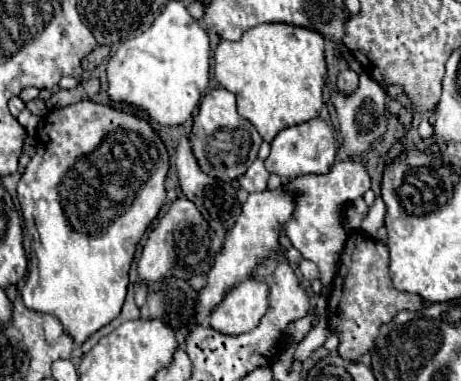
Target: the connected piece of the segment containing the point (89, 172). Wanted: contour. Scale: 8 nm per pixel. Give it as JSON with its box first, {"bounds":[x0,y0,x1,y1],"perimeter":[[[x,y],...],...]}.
{"bounds":[18,100,170,344],"perimeter":[[[80,100],[76,104],[64,106],[64,108],[52,108],[46,116],[44,116],[44,124],[38,130],[38,142],[36,142],[36,154],[32,156],[30,164],[26,166],[20,182],[18,182],[18,200],[22,206],[22,216],[26,222],[26,228],[32,236],[32,250],[34,250],[34,260],[36,260],[36,276],[28,276],[26,284],[22,288],[22,300],[24,304],[34,310],[34,312],[48,312],[60,318],[64,330],[78,342],[82,344],[90,334],[94,334],[96,330],[100,330],[102,326],[106,326],[108,322],[112,322],[124,304],[126,298],[126,286],[128,286],[128,270],[130,264],[134,260],[134,252],[136,246],[140,242],[140,238],[144,236],[146,228],[152,224],[152,220],[158,216],[160,208],[166,202],[166,174],[170,168],[170,160],[168,160],[168,150],[162,142],[162,138],[158,136],[158,132],[150,126],[150,122],[134,116],[132,112],[126,110],[118,110],[112,108],[108,104],[100,104],[94,100]]]}

